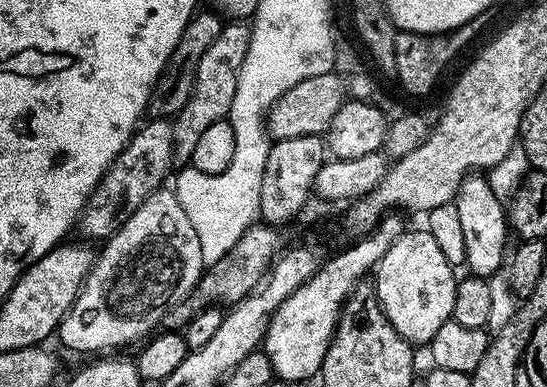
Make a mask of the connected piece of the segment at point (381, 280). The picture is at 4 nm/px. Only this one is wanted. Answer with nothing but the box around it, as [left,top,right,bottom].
[372,230,454,346]

